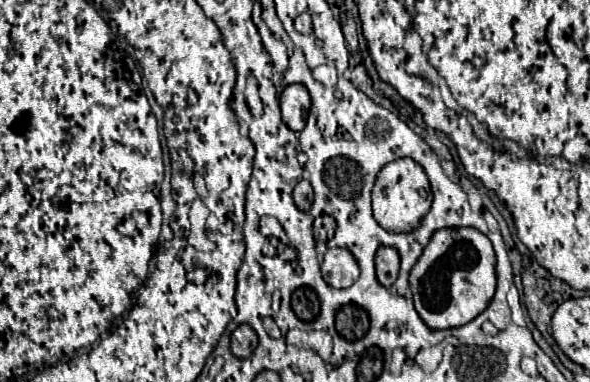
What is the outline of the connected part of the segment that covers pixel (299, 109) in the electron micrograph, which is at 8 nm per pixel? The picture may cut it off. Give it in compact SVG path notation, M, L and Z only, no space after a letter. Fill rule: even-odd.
M287 85L281 93L281 113L283 113L283 121L289 129L293 131L301 131L305 127L305 119L311 107L311 99L309 99L309 91L305 85Z

